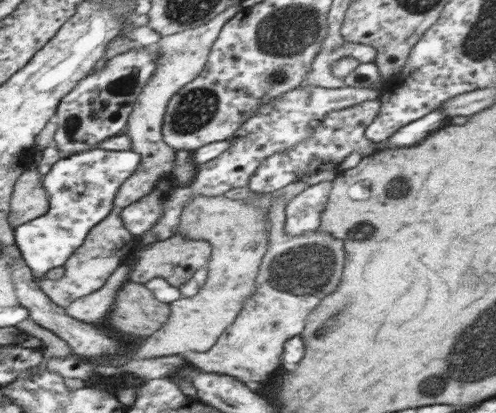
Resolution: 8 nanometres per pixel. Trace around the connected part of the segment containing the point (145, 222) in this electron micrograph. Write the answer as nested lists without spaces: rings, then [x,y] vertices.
[[[162,177],[156,185],[156,189],[146,195],[142,201],[130,205],[128,209],[124,209],[122,217],[126,223],[126,229],[132,231],[136,237],[142,237],[146,233],[150,233],[156,223],[164,217],[166,209],[168,209],[168,201],[172,199],[172,193],[176,191],[178,185],[174,185],[174,177]]]

